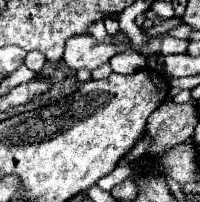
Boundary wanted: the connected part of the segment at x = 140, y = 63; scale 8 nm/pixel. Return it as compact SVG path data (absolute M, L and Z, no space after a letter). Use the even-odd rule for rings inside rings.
M121 52L121 54L113 56L113 60L109 60L109 64L111 64L111 70L117 74L133 74L147 66L147 58L141 56L139 52Z

